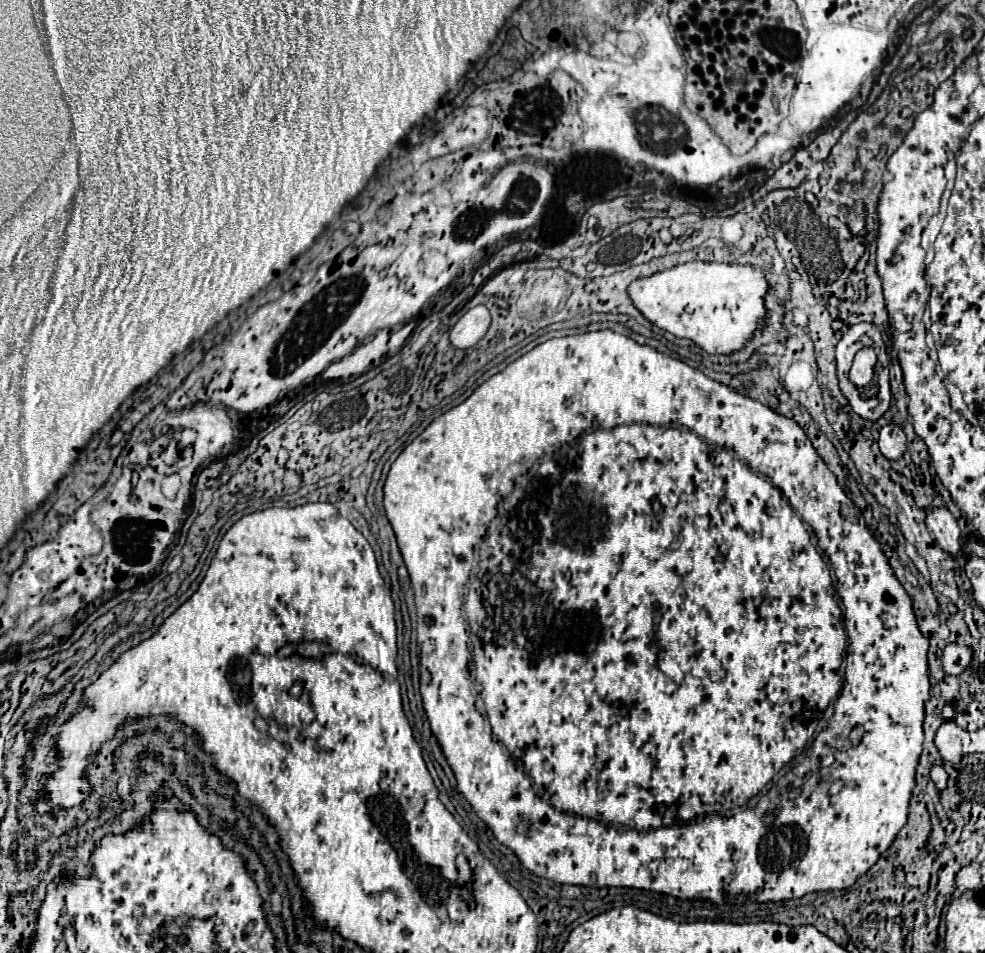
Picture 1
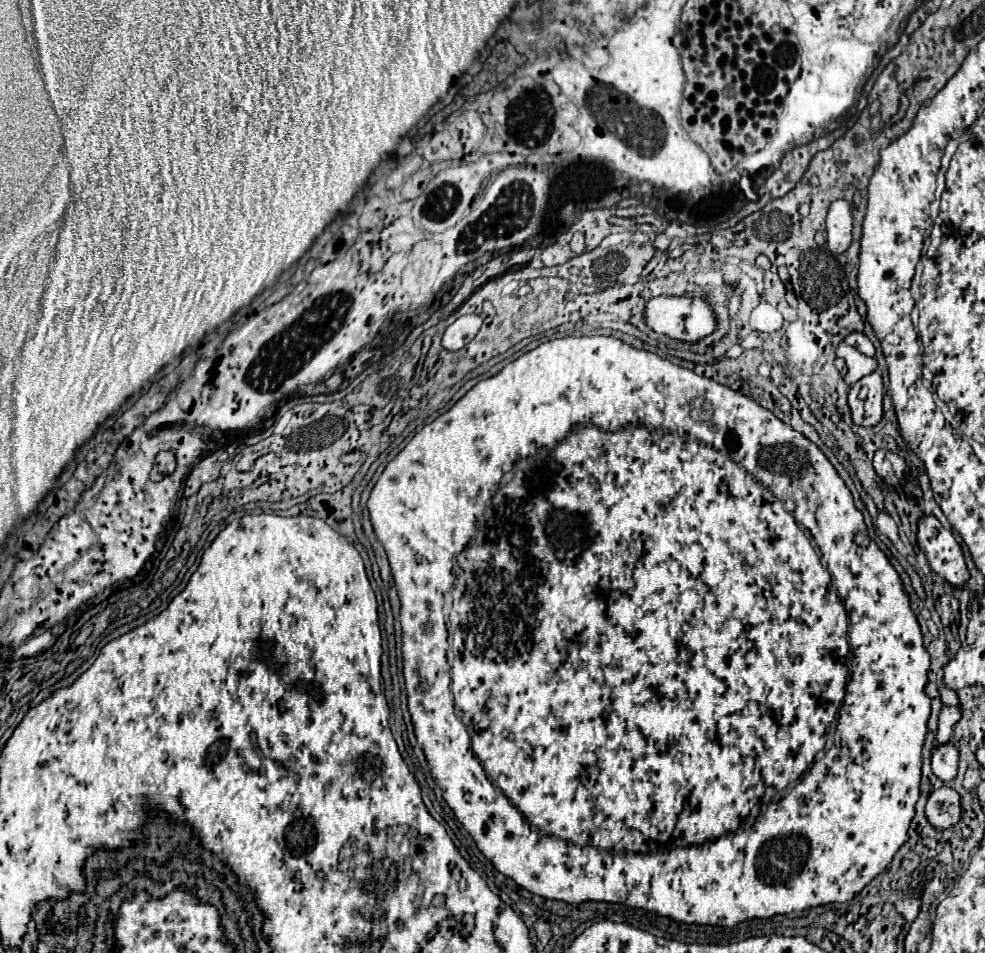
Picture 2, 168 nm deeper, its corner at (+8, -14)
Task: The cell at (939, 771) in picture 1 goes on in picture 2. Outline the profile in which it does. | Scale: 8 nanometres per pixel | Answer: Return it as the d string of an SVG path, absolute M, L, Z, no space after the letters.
M940 787L932 791L926 803L926 817L936 829L952 827L960 819L958 793L950 787Z

